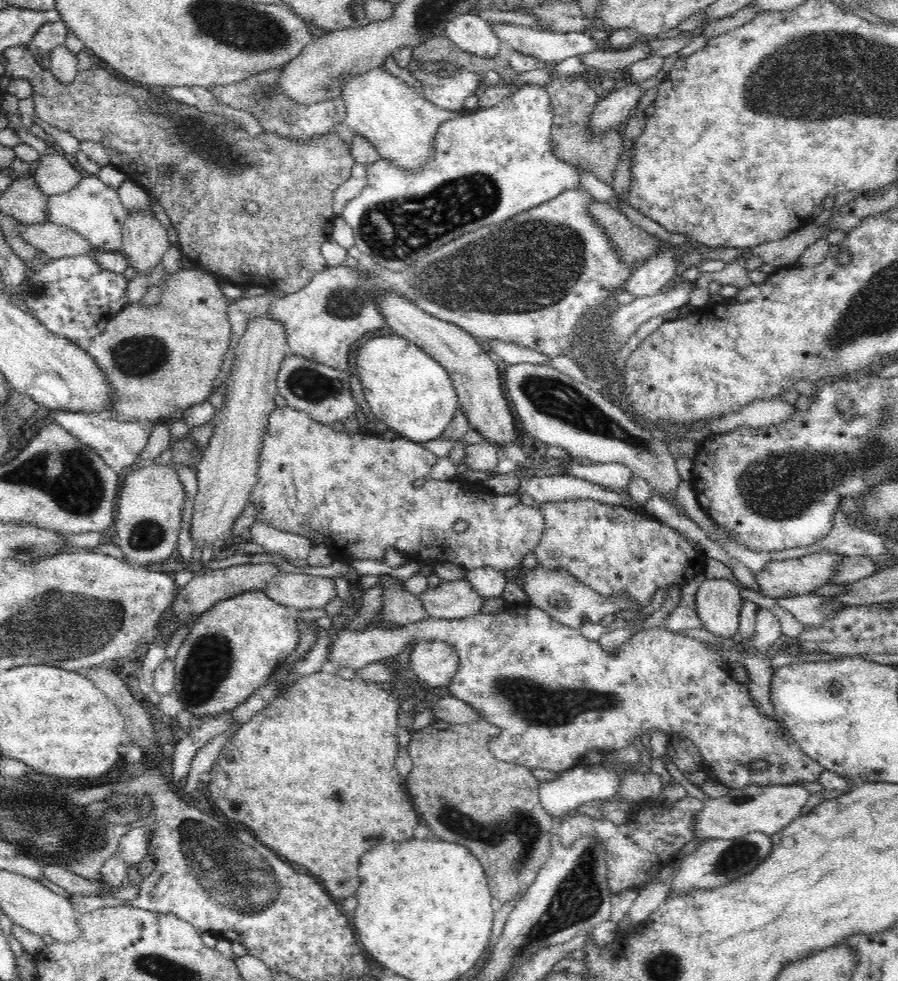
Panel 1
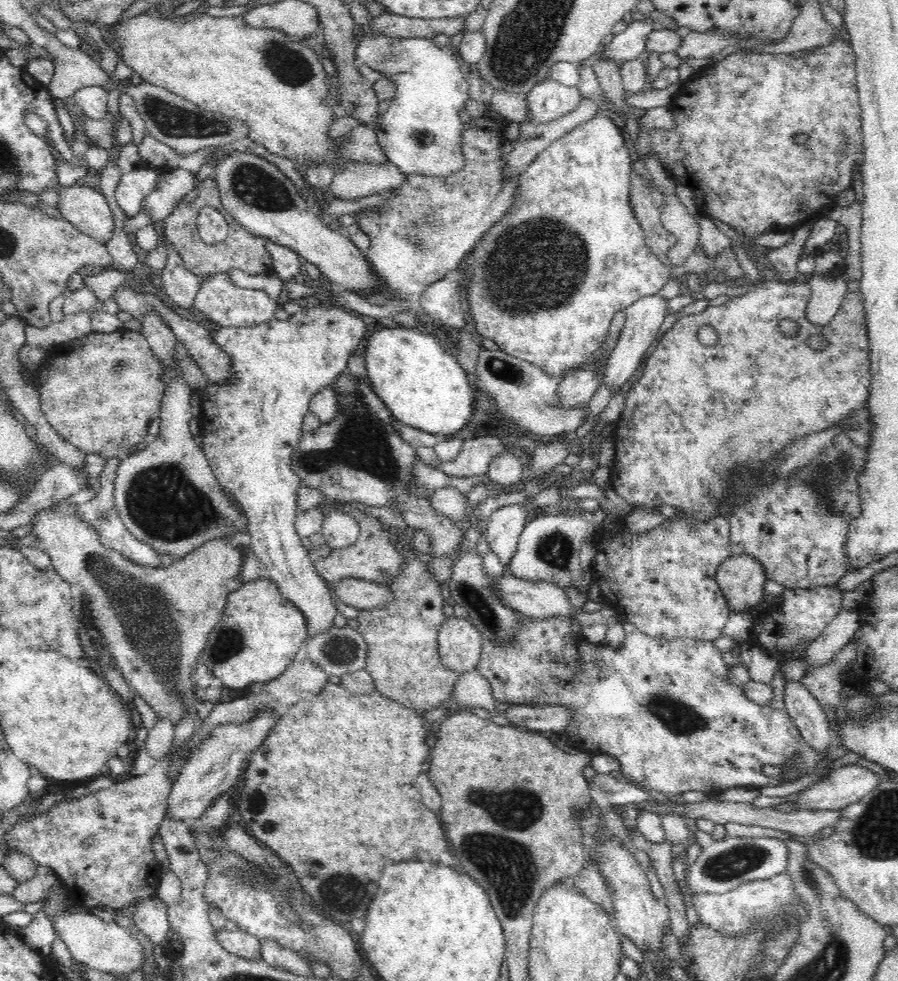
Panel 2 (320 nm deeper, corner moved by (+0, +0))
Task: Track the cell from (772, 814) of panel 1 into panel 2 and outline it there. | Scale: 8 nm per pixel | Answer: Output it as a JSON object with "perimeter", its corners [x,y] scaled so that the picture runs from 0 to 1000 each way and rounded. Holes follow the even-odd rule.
{"perimeter":[[[953,778],[944,779],[925,786],[916,796],[898,802],[883,818],[890,821],[888,826],[935,827],[960,815],[980,797],[976,787]]]}

